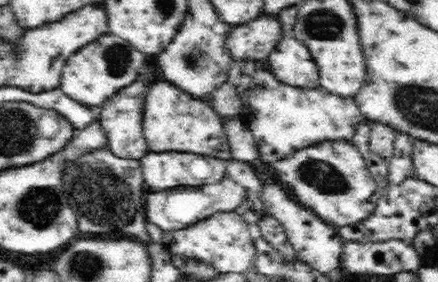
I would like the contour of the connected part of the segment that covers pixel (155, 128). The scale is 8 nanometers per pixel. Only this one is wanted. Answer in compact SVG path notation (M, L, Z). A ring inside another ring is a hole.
M160 79L150 88L143 126L152 152L186 152L229 161L231 145L224 127L224 118L208 105L206 98L196 98L167 80Z

